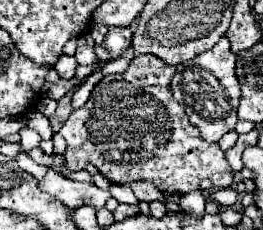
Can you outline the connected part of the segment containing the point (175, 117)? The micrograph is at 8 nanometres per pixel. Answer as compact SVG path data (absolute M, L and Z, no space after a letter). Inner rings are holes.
M140 54L140 56L134 56L134 60L130 60L130 64L128 64L128 68L122 72L122 74L110 74L110 76L104 76L96 86L94 86L94 92L90 94L90 100L82 106L82 108L78 108L78 110L72 110L72 114L68 116L68 120L62 124L62 128L60 128L60 134L64 136L64 140L66 140L66 162L68 162L68 168L70 170L84 170L86 168L86 164L94 164L98 170L100 170L100 174L102 176L106 176L112 184L130 184L130 182L136 182L136 180L146 180L146 182L152 182L160 192L164 192L164 194L186 194L186 192L192 192L192 190L198 190L200 188L200 182L202 180L214 180L214 182L218 182L218 188L228 188L228 186L232 186L232 182L234 182L234 176L232 176L232 168L228 166L228 162L226 162L226 158L224 158L224 152L220 150L220 146L218 146L218 142L208 142L208 140L204 140L202 136L200 136L200 132L198 132L198 128L194 128L190 122L188 122L188 116L186 116L186 112L182 110L182 106L172 98L172 92L170 92L170 80L172 80L172 76L174 76L174 72L176 72L176 66L168 66L168 64L164 64L160 58L156 58L156 56L152 56L152 54ZM126 136L144 136L142 140L138 140L138 144L134 144L132 148L128 148L128 150L120 150L118 146L126 146Z

